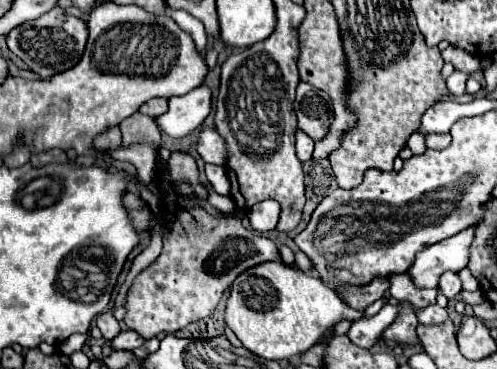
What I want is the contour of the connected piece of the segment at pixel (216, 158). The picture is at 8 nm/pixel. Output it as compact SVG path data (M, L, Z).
M204 128L204 130L200 132L198 152L200 152L200 156L204 158L204 162L224 166L224 160L226 160L224 140L216 134L216 130L214 130L214 128Z

